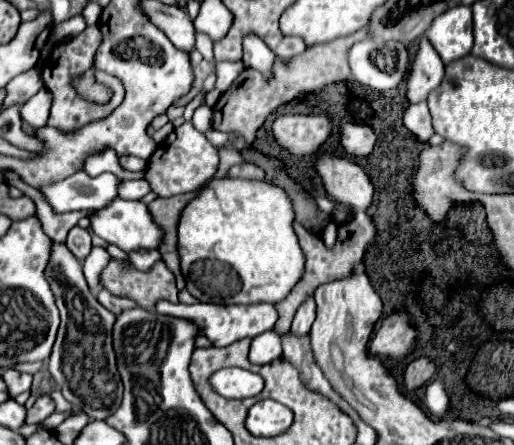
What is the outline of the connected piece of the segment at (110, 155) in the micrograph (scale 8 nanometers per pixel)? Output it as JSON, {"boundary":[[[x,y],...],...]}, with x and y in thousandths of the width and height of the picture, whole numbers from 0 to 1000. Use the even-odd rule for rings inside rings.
{"boundary":[[[202,330],[202,335],[195,335],[195,339],[175,344],[175,348],[163,357],[160,380],[163,380],[171,393],[179,393],[179,398],[187,398],[187,393],[195,393],[195,389],[202,389],[202,384],[214,384],[214,389],[226,389],[235,407],[243,407],[278,400],[286,375],[270,387],[241,384],[241,380],[233,375],[233,366],[230,366],[226,339],[222,339],[218,330]]]}

